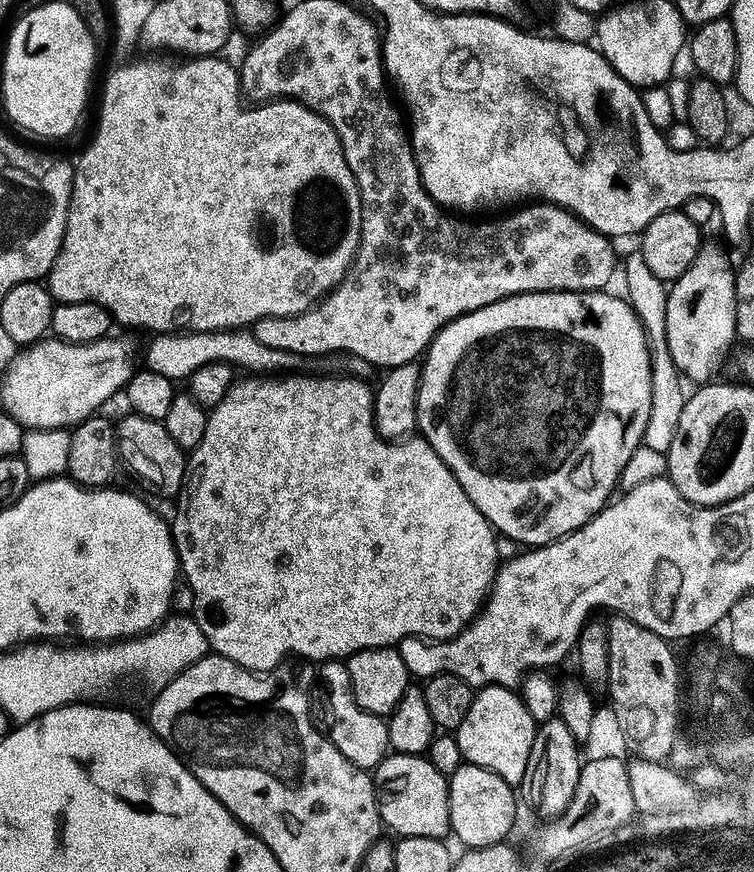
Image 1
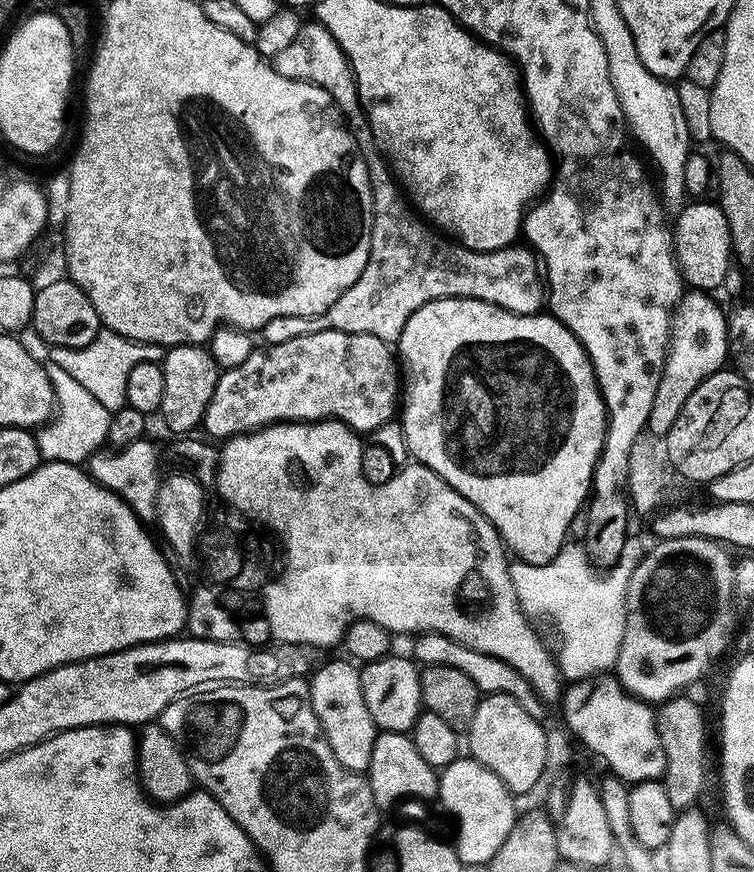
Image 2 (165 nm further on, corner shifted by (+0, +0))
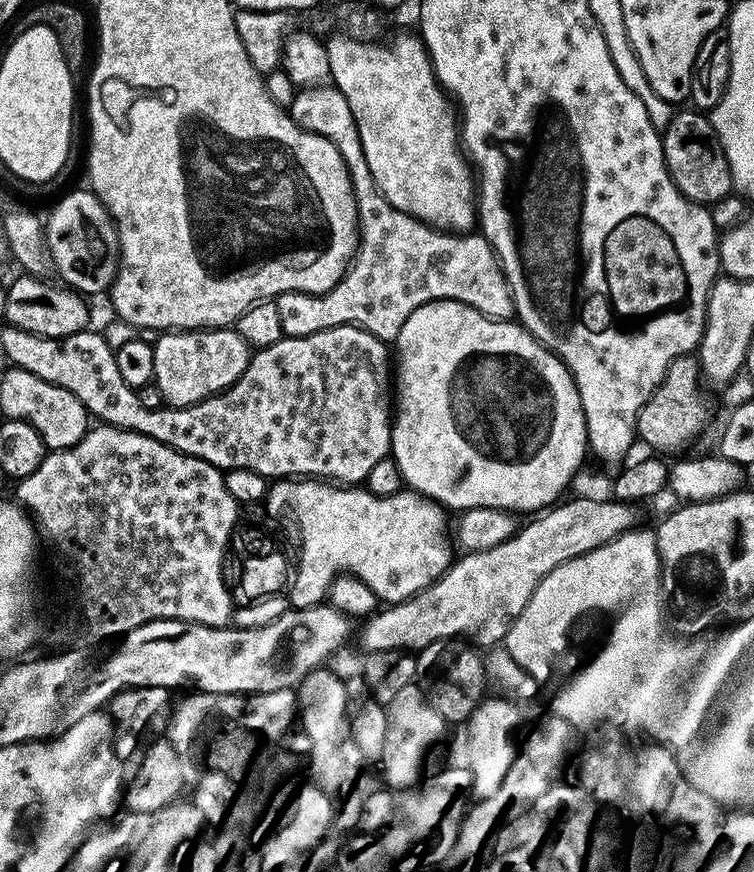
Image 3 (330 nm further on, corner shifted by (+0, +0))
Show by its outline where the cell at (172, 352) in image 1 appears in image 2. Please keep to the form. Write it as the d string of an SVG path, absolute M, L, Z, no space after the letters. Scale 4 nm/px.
M101 331L90 346L70 350L69 348L52 348L51 362L57 363L64 373L70 374L91 395L95 401L102 402L110 413L118 413L126 407L126 382L130 382L130 374L142 362L161 363L166 350L161 344L134 342L130 338L120 336L117 332Z

